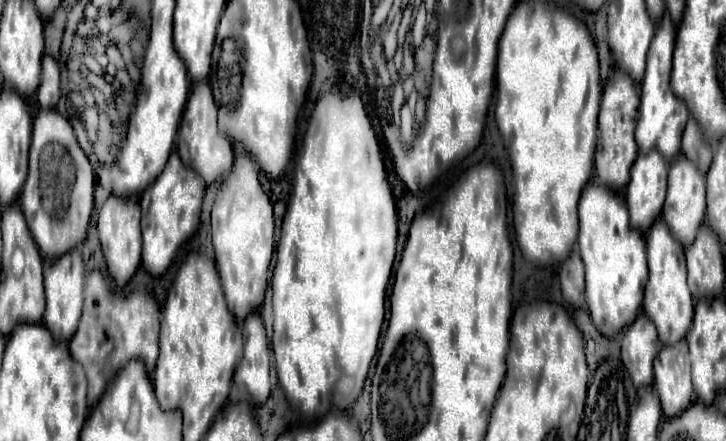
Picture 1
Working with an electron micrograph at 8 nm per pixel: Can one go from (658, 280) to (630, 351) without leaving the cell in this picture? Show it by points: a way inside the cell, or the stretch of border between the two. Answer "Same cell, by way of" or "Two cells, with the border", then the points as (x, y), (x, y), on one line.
Two cells, with the border (642, 309), (643, 312), (646, 312), (651, 317), (651, 320), (654, 320), (658, 332), (658, 337), (662, 345)

